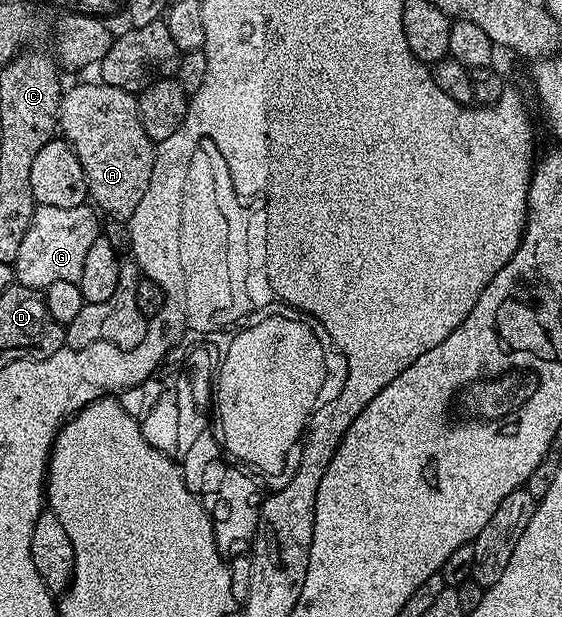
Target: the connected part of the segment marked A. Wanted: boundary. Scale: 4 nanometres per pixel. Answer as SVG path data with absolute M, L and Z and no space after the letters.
M101 82L78 84L75 88L67 87L62 93L58 111L58 127L61 135L72 146L76 158L80 158L80 166L84 166L89 199L103 213L106 211L108 215L115 216L122 222L129 221L136 206L140 206L140 198L144 198L144 190L148 190L148 182L152 182L156 151L155 141L150 140L148 134L144 134L144 126L140 122L138 113L137 95Z

